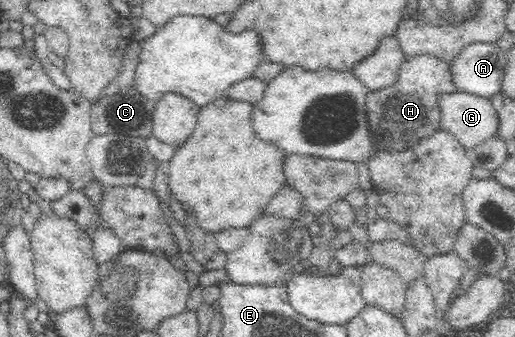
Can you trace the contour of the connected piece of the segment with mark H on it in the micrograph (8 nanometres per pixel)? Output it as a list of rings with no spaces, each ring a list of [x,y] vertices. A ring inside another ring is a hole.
[[[417,54],[409,57],[406,64],[400,70],[400,76],[394,84],[374,89],[368,94],[368,115],[372,129],[376,131],[380,139],[380,149],[392,147],[392,149],[403,149],[416,144],[423,136],[432,134],[441,128],[442,103],[438,101],[439,94],[456,91],[456,81],[452,73],[452,63],[433,54]]]

